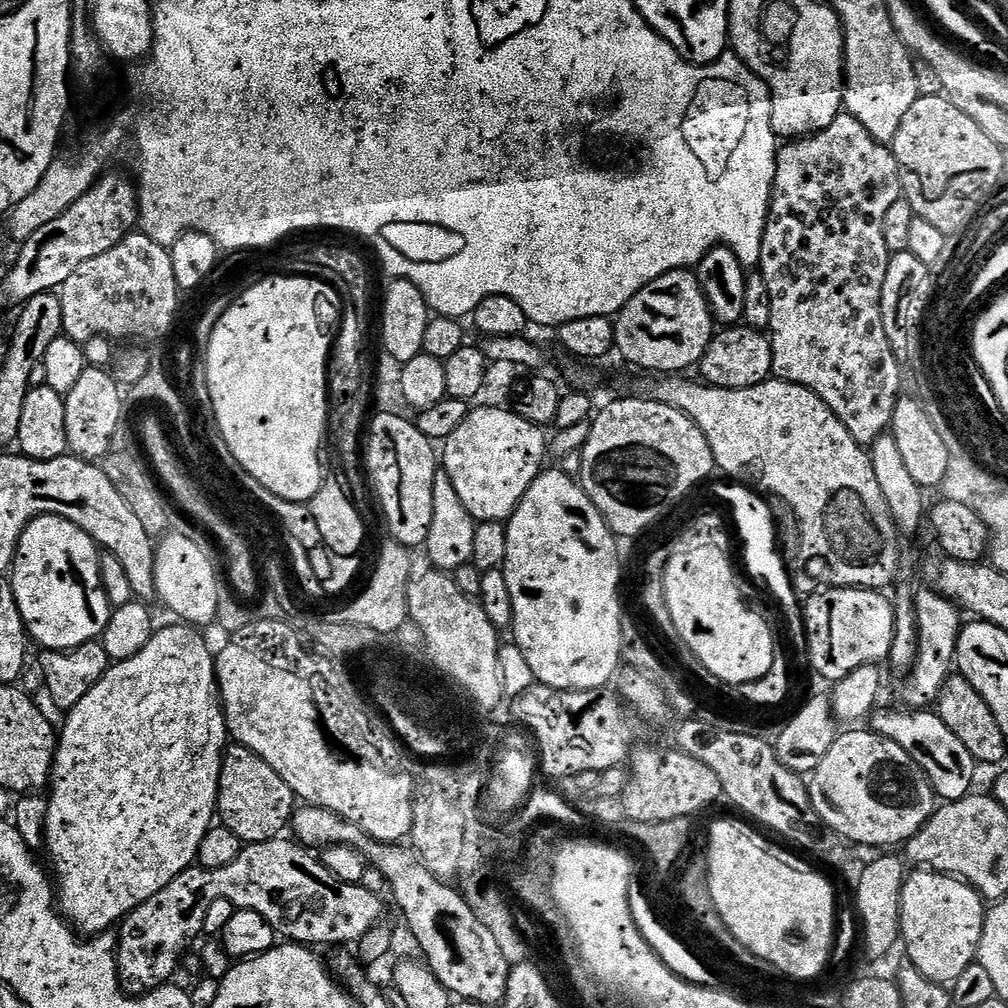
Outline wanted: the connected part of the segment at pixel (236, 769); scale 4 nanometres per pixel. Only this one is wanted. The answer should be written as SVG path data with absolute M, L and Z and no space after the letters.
M235 742L229 743L224 749L216 811L219 823L234 830L234 834L238 834L238 838L245 844L270 842L283 837L297 804L298 801L293 796L290 786L286 786L286 782L278 778L274 766L258 758L254 750L243 748Z

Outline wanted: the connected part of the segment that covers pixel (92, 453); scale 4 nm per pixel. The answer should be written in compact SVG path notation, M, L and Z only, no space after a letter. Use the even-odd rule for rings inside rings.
M84 368L77 385L65 396L66 436L69 451L84 460L93 462L107 456L110 442L121 427L121 387L107 369Z

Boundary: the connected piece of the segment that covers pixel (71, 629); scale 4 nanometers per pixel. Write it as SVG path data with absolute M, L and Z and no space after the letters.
M37 516L24 528L16 543L10 579L24 626L41 649L62 652L103 637L113 607L102 586L100 553L86 530L61 516Z

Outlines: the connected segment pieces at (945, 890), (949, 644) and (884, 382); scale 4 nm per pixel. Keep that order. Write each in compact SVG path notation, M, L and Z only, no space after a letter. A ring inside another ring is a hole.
M913 871L904 881L900 903L900 935L906 957L930 982L951 986L962 970L966 970L966 966L977 959L985 911L984 897L977 894L966 881L941 872Z
M938 591L915 593L916 617L918 618L918 654L911 672L907 673L900 696L912 710L928 710L940 697L942 686L953 675L956 663L956 647L962 627L961 609Z
M841 114L830 122L821 132L814 132L807 138L796 138L779 149L776 154L776 177L772 187L772 201L768 207L768 221L766 230L762 234L762 254L758 272L764 277L766 290L770 294L770 320L767 331L772 341L772 376L778 380L785 380L791 384L801 384L810 389L850 430L850 438L854 442L865 446L872 445L879 436L889 431L894 414L896 401L902 395L900 389L900 372L902 365L896 361L894 350L890 346L890 338L886 338L886 326L882 326L882 282L886 282L886 266L890 255L886 246L886 238L882 238L882 218L886 218L886 210L894 206L902 198L900 190L900 167L894 158L891 147L887 144L880 144L858 122L858 118Z

